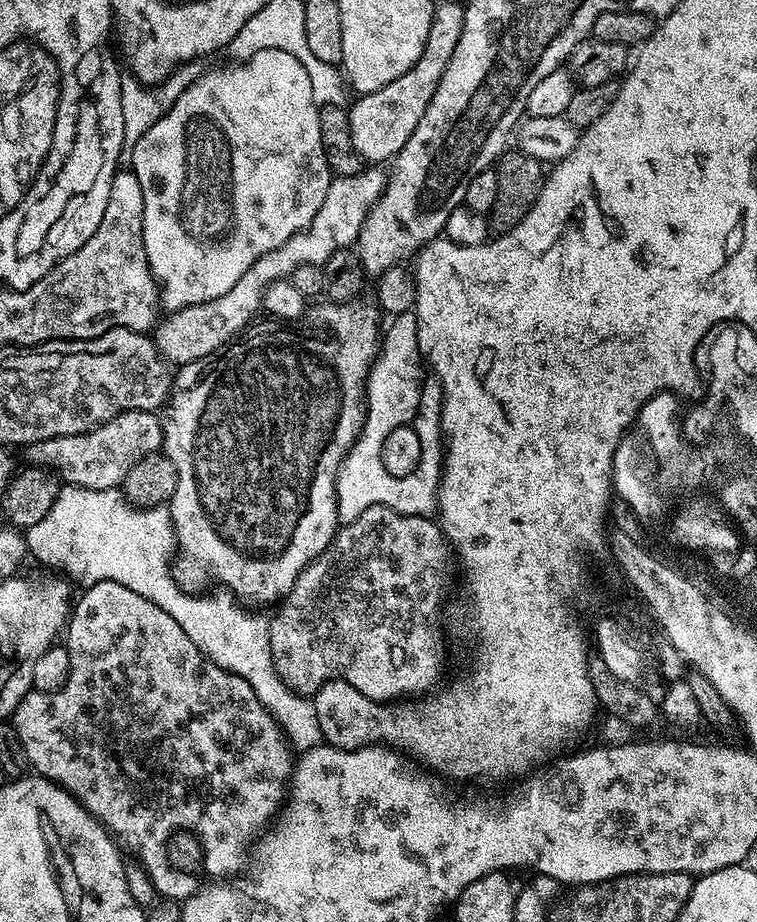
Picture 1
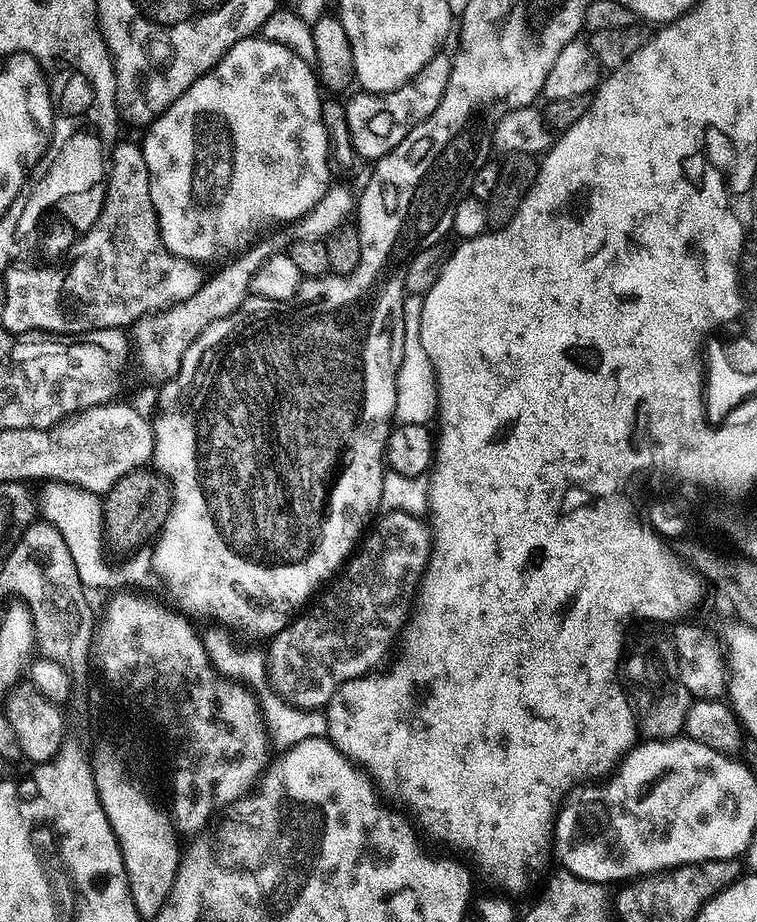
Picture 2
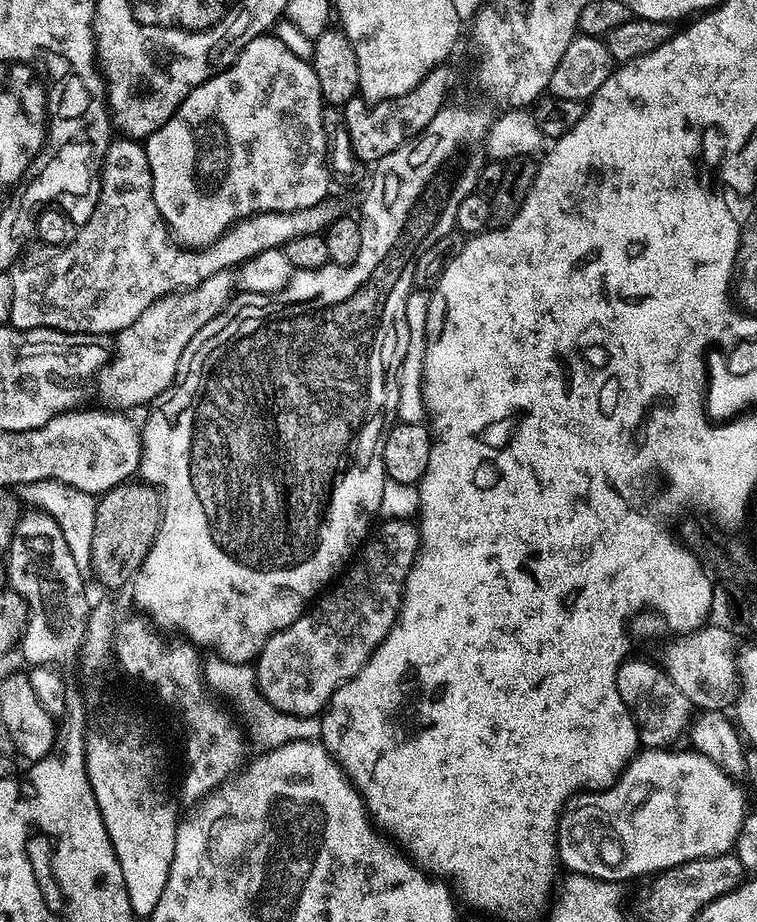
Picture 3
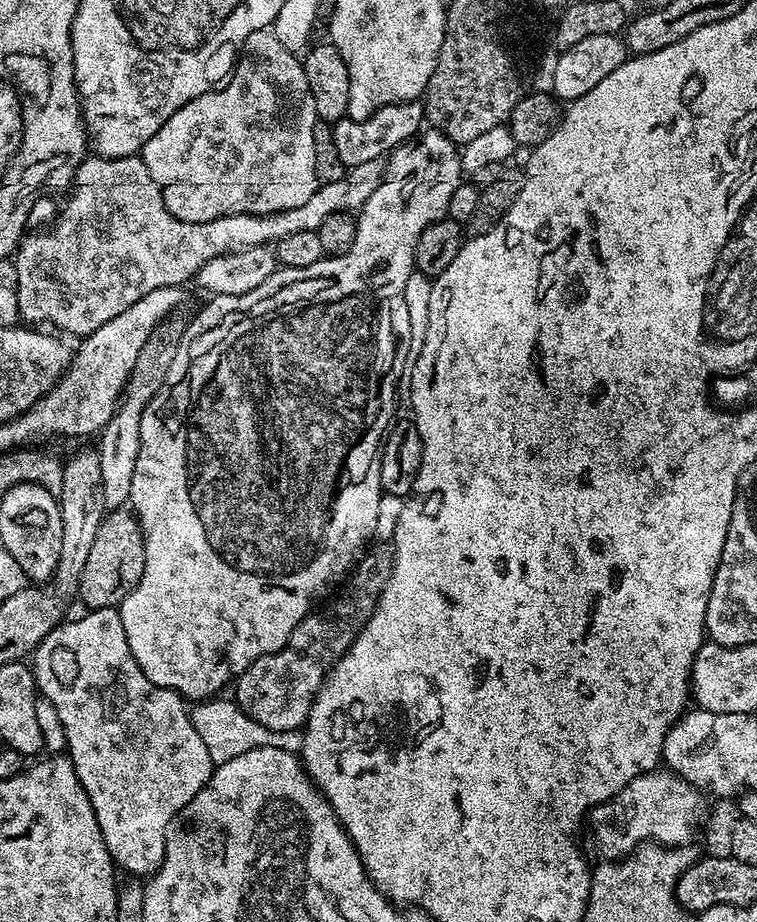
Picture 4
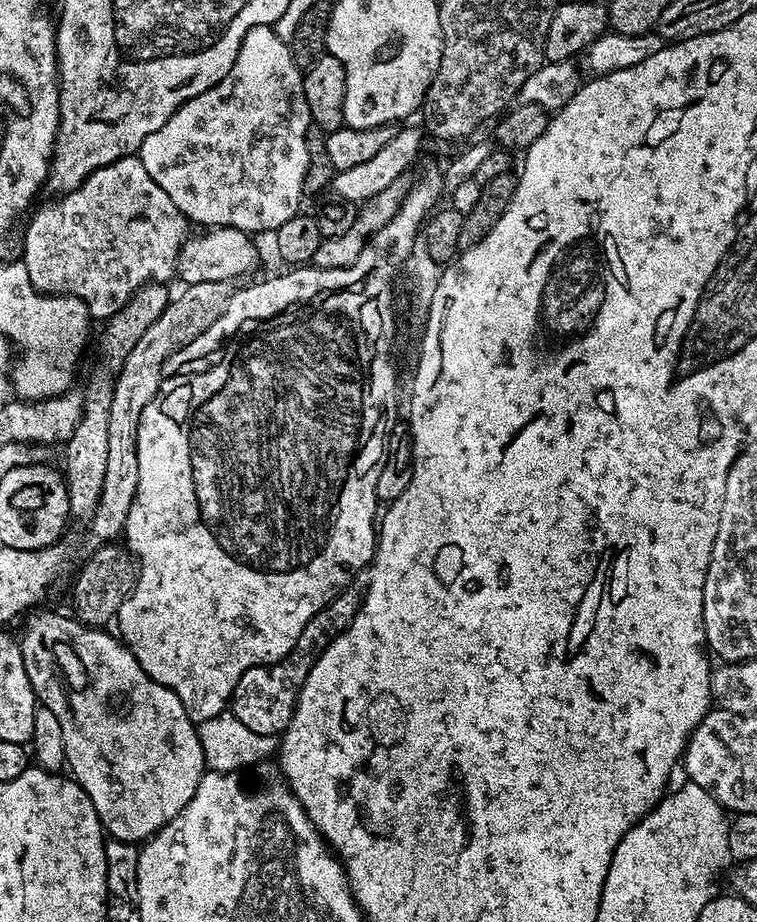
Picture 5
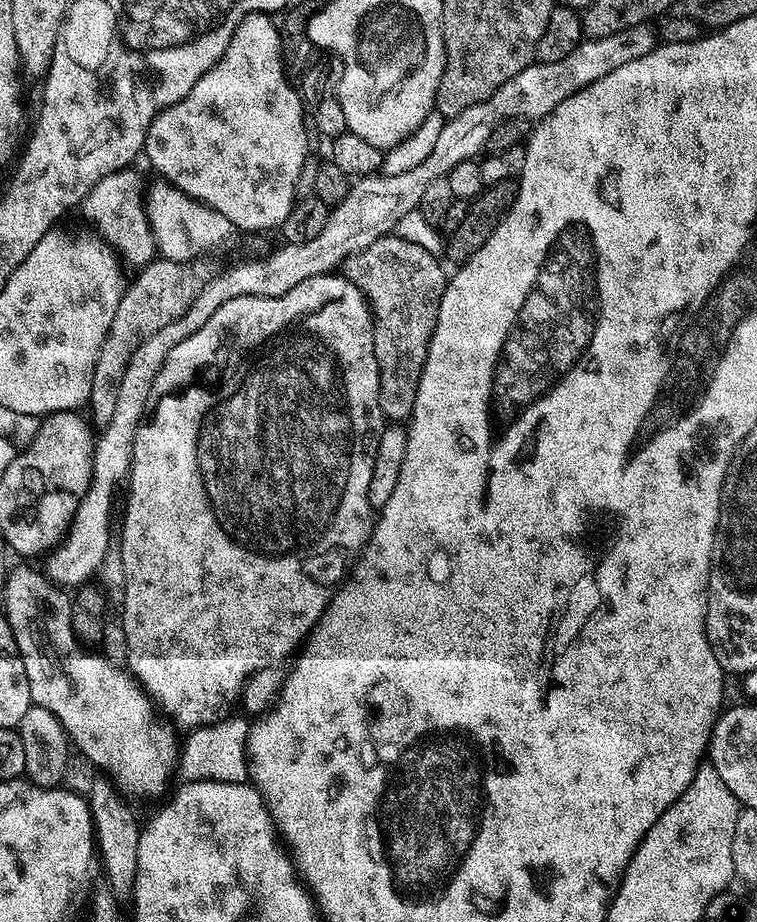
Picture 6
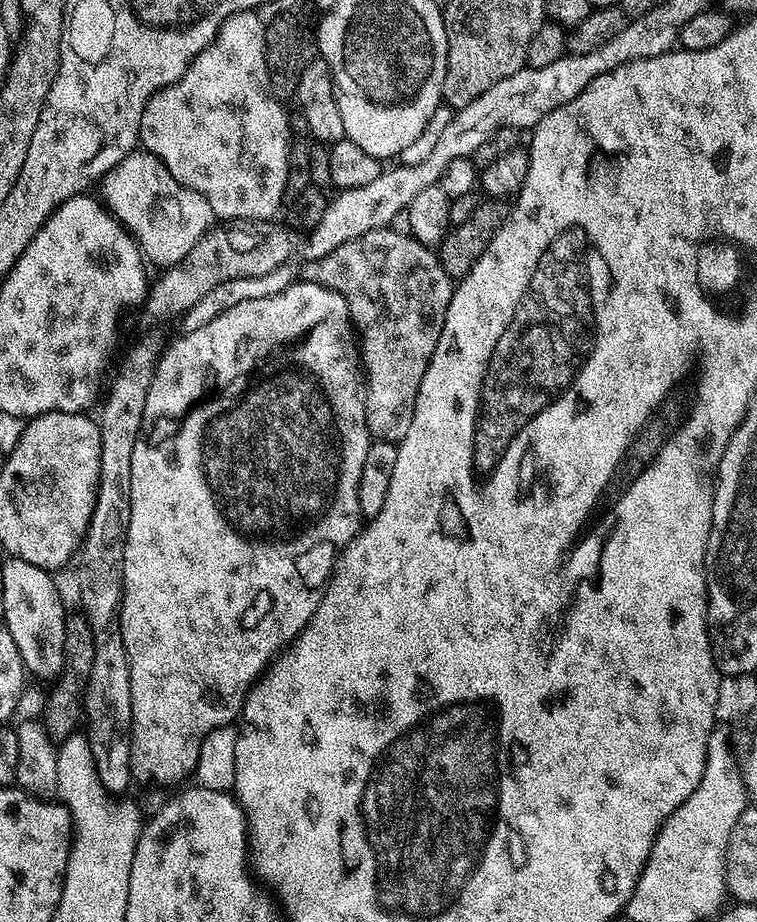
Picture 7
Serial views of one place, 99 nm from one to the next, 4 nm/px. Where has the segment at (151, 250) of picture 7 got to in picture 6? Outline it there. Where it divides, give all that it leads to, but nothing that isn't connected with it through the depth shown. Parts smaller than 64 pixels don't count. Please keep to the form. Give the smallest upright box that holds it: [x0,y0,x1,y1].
[146,183,234,264]

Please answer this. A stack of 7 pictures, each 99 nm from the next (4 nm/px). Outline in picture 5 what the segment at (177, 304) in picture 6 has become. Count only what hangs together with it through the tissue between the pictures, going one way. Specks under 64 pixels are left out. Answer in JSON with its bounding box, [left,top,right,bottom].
[62,282,170,521]

